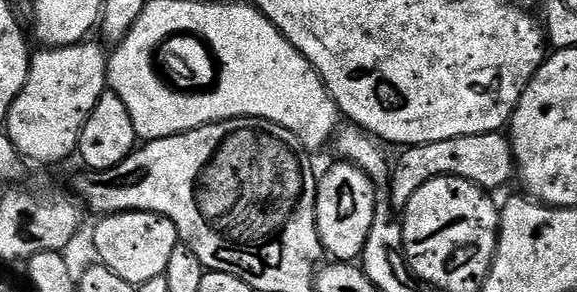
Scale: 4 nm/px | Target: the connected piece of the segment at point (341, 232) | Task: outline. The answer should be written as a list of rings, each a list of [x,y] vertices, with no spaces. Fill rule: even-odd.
[[[337,161],[337,164],[317,181],[317,228],[322,248],[334,260],[357,261],[362,258],[367,237],[371,233],[373,218],[379,206],[378,188],[369,174],[354,163]]]

